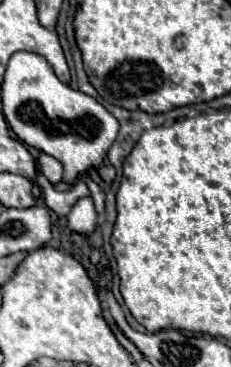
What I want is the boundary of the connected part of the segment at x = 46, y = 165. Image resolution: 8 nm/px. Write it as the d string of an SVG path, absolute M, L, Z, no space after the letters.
M40 151L40 155L38 155L38 163L40 163L42 173L48 177L48 181L52 181L52 183L61 182L63 166L60 165L52 155L46 155L46 153Z

